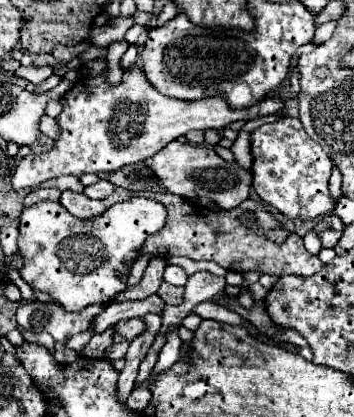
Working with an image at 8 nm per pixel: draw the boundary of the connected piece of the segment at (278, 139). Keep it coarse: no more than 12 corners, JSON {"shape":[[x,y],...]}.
{"shape":[[284,117],[252,133],[252,187],[288,219],[334,211],[332,159]]}

